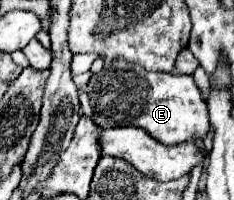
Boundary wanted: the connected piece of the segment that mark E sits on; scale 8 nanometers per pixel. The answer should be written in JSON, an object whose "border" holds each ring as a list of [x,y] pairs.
{"border":[[[119,59],[91,77],[79,91],[79,101],[83,113],[99,127],[141,127],[163,145],[203,141],[209,133],[207,105],[191,75],[151,73]]]}

